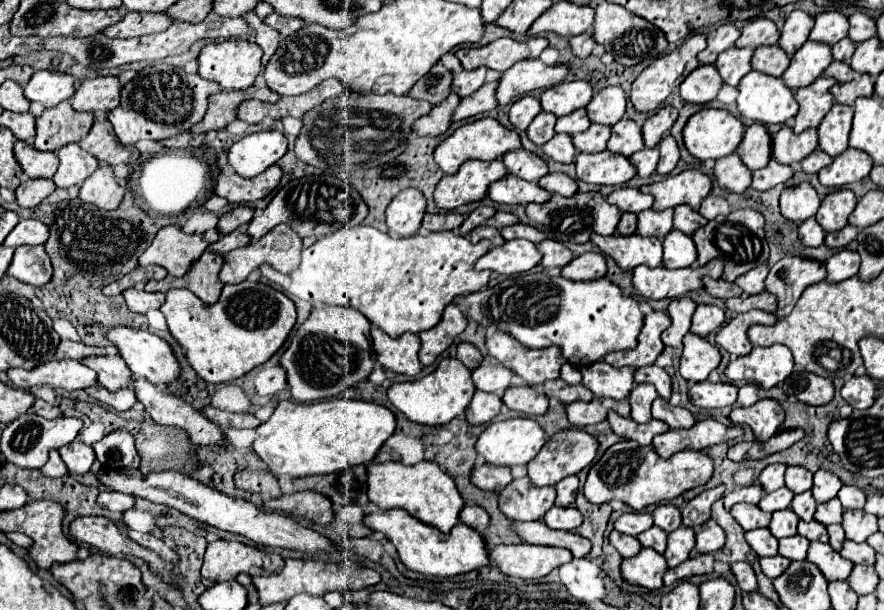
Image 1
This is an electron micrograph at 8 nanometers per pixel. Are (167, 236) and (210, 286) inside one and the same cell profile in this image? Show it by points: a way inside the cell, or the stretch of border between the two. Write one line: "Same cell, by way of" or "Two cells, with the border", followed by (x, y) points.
Two cells, with the border (169, 274), (172, 277), (183, 277), (190, 270), (194, 261), (199, 259), (200, 255), (207, 250)

